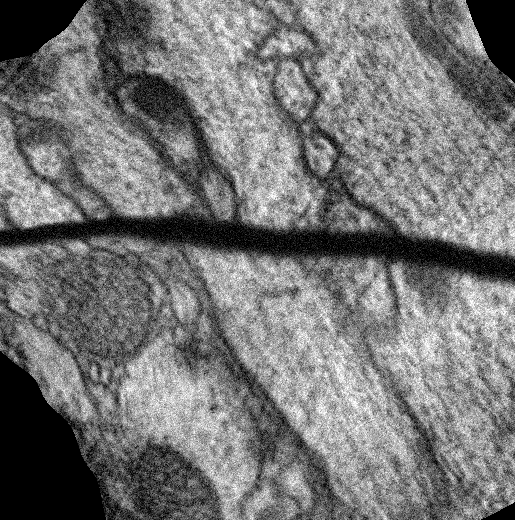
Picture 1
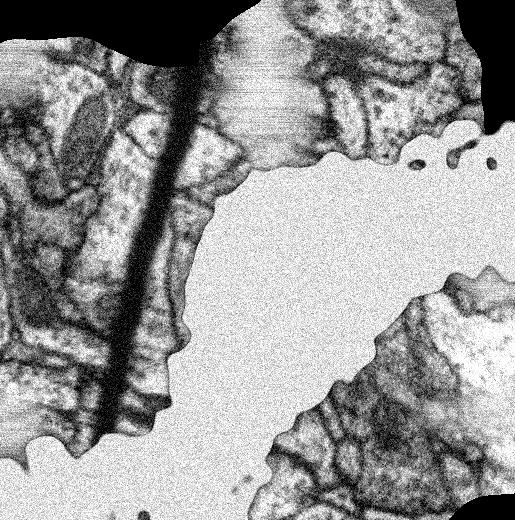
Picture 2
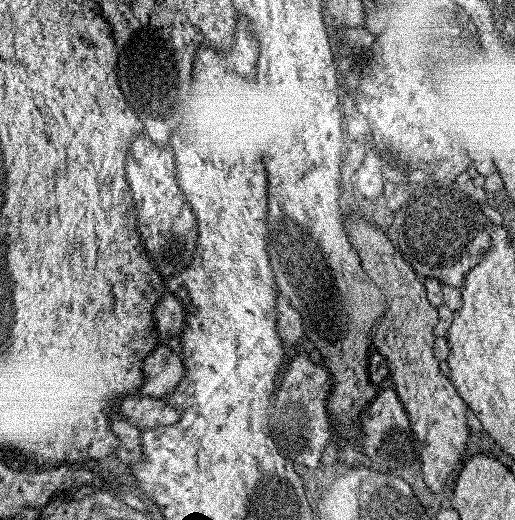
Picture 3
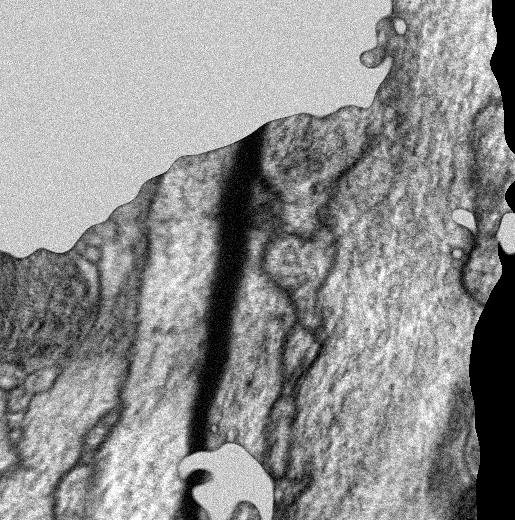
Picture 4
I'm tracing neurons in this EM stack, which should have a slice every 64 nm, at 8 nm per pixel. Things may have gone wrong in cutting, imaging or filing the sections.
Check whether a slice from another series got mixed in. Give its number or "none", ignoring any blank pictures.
2

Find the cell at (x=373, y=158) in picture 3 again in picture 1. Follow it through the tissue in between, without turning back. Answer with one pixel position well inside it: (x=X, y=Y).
(x=183, y=305)

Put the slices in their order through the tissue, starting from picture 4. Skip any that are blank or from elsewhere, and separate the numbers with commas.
4, 1, 3

